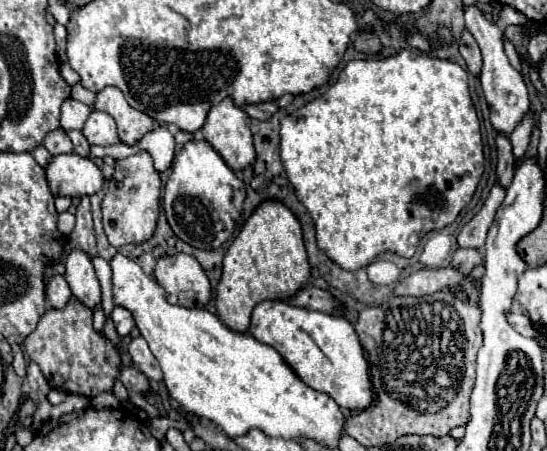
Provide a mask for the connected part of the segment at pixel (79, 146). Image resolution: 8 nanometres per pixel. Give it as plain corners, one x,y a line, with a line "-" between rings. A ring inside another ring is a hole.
65,131
69,137
71,137
71,143
73,143
73,151
81,157
89,157
89,143
85,139
85,135
81,131

